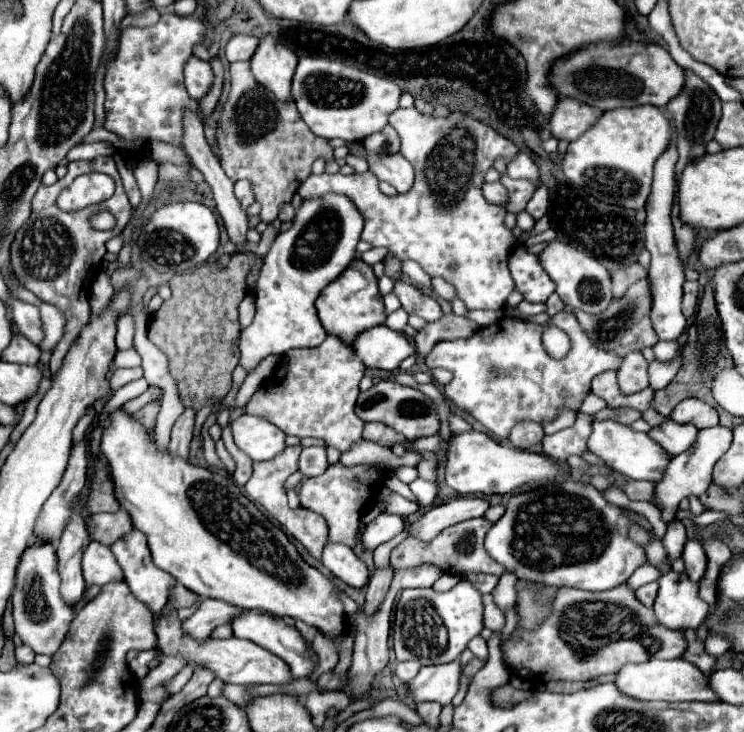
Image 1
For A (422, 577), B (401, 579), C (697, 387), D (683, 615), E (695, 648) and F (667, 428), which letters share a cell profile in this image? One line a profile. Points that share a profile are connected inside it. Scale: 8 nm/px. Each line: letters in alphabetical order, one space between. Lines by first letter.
A B
C
D
E
F

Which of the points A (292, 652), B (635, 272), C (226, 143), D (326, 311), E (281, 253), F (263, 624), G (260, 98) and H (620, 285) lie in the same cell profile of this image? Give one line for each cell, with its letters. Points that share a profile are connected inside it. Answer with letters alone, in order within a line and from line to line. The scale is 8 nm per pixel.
A F
B H
C G
D
E

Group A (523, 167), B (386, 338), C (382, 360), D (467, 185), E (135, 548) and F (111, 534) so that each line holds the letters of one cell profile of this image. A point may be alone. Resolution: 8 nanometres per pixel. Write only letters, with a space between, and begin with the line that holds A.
A
B C
D
E
F

